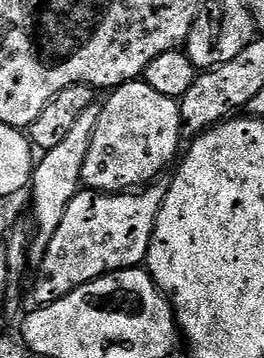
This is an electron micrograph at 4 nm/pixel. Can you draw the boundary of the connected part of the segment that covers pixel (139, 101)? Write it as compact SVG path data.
M142 79L120 85L107 97L108 102L100 105L98 123L90 139L90 151L86 151L86 163L82 163L82 182L89 190L106 194L139 190L151 185L181 152L179 100L161 95Z

